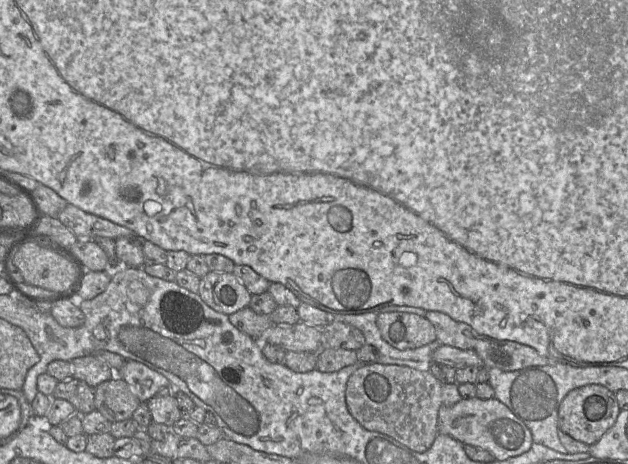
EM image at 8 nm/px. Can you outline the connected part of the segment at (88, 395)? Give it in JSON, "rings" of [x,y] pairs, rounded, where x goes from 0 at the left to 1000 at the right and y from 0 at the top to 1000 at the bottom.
{"rings":[[[121,815],[94,821],[81,858],[102,860],[111,866],[127,894],[143,890],[153,881],[150,836]]]}

